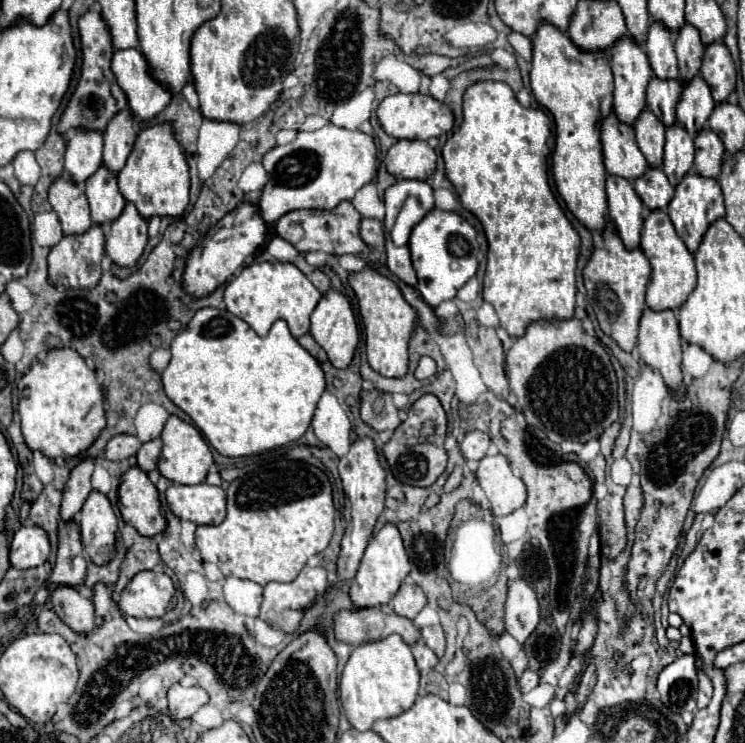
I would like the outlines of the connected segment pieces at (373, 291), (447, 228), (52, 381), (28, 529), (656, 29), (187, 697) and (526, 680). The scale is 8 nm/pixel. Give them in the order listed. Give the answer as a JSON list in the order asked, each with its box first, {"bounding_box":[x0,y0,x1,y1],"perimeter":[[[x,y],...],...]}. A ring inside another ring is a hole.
[{"bounding_box":[348,269,416,377],"perimeter":[[[374,269],[348,275],[348,285],[358,299],[358,311],[366,329],[366,353],[374,371],[384,377],[404,377],[408,371],[408,339],[414,331],[416,311],[404,301],[400,289]]]},{"bounding_box":[408,209,478,307],"perimeter":[[[432,209],[414,229],[408,241],[410,255],[414,269],[418,273],[418,285],[416,289],[424,297],[424,301],[430,307],[438,307],[440,303],[454,299],[458,289],[476,275],[478,269],[478,241],[476,241],[476,231],[474,227],[462,219],[458,213],[452,211],[442,211],[442,209]],[[458,247],[458,255],[454,251]]]},{"bounding_box":[18,347,106,459],"perimeter":[[[70,347],[48,351],[44,361],[34,363],[28,373],[24,373],[18,383],[18,391],[22,435],[30,449],[38,449],[50,459],[78,457],[106,427],[102,387],[86,361]]]},{"bounding_box":[10,523,50,569],"perimeter":[[[24,523],[10,543],[10,563],[16,569],[28,569],[42,565],[50,555],[48,533],[38,527]]]},{"bounding_box":[644,21,678,79],"perimeter":[[[658,21],[650,23],[648,37],[644,41],[644,51],[648,55],[650,67],[656,77],[678,79],[678,61],[674,57],[672,33]]]},{"bounding_box":[168,683,208,721],"perimeter":[[[176,683],[168,689],[168,709],[176,721],[190,719],[206,703],[208,693],[202,687],[182,687]]]},{"bounding_box":[518,669,540,693],"perimeter":[[[526,669],[518,681],[520,681],[520,691],[522,691],[522,693],[528,693],[530,689],[534,689],[534,687],[538,685],[540,677],[538,677],[538,673],[534,673],[534,671]]]}]

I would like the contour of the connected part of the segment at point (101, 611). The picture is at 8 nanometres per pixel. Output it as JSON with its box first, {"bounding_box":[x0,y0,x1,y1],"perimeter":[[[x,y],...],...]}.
{"bounding_box":[92,581,116,617],"perimeter":[[[98,581],[98,583],[92,587],[92,591],[94,591],[92,601],[94,601],[96,613],[98,613],[100,617],[104,617],[104,615],[116,605],[116,601],[112,599],[112,593],[108,591],[108,587],[106,587],[102,581]]]}

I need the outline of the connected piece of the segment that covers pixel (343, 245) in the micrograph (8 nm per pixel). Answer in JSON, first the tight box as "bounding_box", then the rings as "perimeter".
{"bounding_box":[274,201,368,255],"perimeter":[[[342,201],[334,211],[290,211],[274,225],[278,237],[286,239],[300,253],[324,251],[330,255],[360,255],[368,251],[368,245],[360,239],[360,213],[350,201]]]}

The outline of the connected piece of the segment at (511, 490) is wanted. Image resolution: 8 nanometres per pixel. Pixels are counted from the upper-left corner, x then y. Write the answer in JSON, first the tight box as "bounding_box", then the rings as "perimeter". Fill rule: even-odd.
{"bounding_box":[476,455,526,517],"perimeter":[[[504,455],[484,457],[476,469],[476,477],[486,497],[492,503],[492,513],[496,517],[510,515],[512,511],[524,507],[526,503],[526,485],[516,477]]]}

